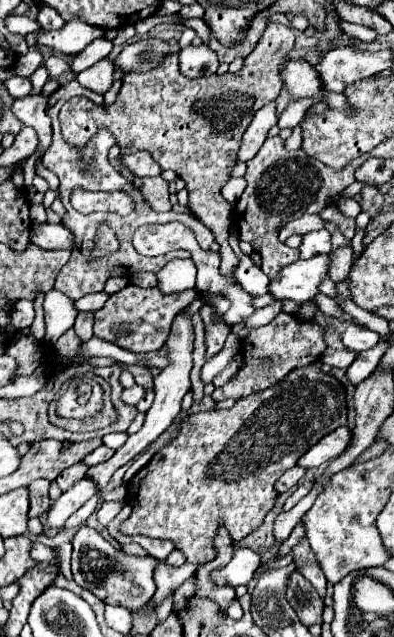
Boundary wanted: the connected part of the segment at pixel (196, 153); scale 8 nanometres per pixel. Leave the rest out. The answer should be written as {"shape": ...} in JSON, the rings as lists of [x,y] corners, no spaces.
{"shape":[[[269,21],[263,37],[259,39],[259,47],[245,59],[245,67],[241,71],[199,79],[183,77],[177,53],[171,53],[153,71],[127,75],[113,105],[95,105],[85,97],[69,99],[59,111],[61,135],[75,149],[83,149],[99,129],[107,129],[115,137],[121,155],[145,149],[153,155],[153,159],[161,159],[161,169],[175,171],[187,183],[187,205],[215,233],[217,243],[221,245],[221,271],[227,275],[235,271],[239,257],[227,243],[233,207],[223,199],[221,189],[231,179],[241,137],[255,111],[275,101],[283,87],[279,69],[285,63],[293,41],[295,35],[291,27]]]}

